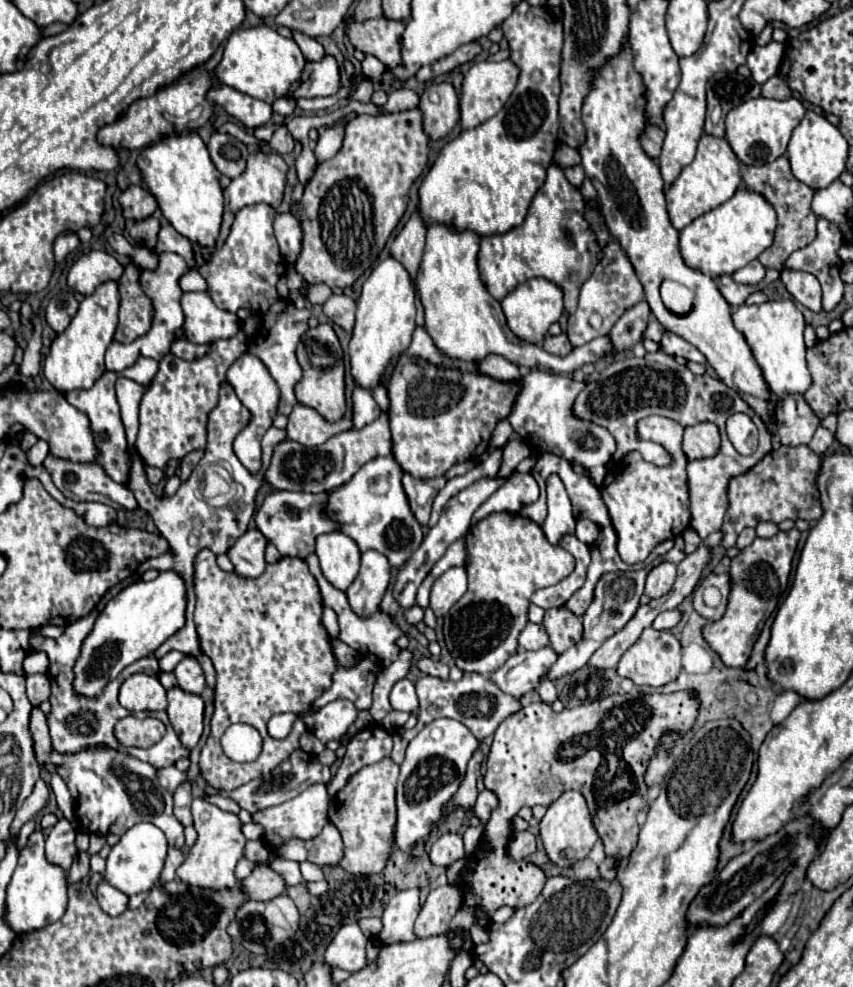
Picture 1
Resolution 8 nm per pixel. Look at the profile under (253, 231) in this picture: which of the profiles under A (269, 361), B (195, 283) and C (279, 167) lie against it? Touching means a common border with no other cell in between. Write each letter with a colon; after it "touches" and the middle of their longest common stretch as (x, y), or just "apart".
A: touches (270, 307)
B: touches (202, 277)
C: touches (235, 218)

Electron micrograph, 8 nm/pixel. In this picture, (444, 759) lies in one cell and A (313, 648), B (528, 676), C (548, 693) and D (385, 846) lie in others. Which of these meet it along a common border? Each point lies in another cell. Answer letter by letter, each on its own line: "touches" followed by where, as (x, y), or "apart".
A: apart
B: apart
C: apart
D: touches (396, 805)

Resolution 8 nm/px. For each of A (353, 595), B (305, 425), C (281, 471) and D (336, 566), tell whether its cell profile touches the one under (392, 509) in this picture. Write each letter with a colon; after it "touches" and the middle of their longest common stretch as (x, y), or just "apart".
A: touches (390, 570)
B: apart
C: touches (359, 470)
D: touches (351, 539)

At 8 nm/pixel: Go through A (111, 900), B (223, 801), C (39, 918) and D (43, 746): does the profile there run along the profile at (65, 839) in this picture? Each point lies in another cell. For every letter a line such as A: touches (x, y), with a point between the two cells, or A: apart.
A: apart
B: apart
C: touches (51, 860)
D: touches (79, 821)

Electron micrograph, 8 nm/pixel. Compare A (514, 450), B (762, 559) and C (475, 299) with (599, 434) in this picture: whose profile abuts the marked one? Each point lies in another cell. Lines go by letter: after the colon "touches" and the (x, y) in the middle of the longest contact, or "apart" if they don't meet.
A: touches (527, 442)
B: apart
C: touches (552, 371)

